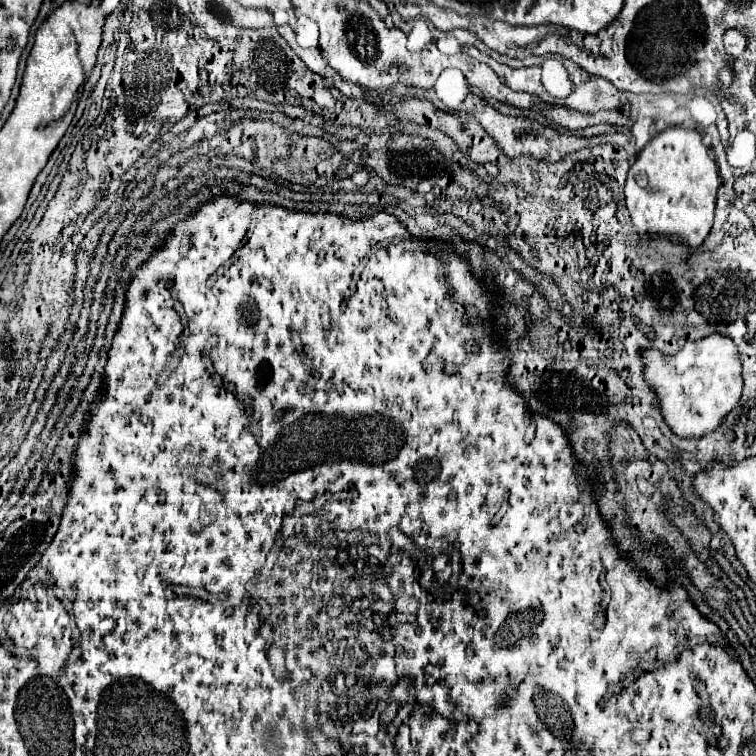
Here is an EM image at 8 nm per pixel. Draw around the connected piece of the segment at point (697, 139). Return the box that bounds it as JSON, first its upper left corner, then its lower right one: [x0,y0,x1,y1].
[625,127,717,247]

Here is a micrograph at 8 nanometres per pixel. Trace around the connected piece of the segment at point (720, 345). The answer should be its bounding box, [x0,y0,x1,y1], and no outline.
[645,335,743,439]

